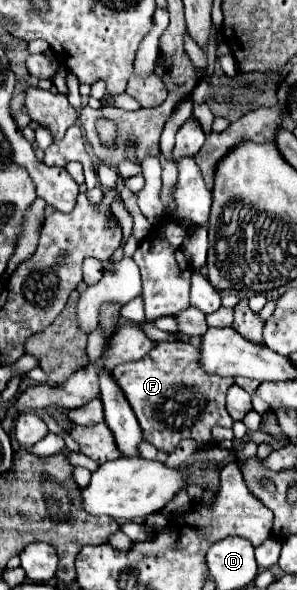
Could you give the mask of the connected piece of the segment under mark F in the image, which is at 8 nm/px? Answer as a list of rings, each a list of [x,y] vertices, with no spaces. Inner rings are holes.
[[[158,342],[142,360],[118,364],[112,376],[124,390],[140,422],[144,440],[160,452],[174,452],[184,438],[192,438],[198,444],[198,450],[206,450],[214,446],[214,426],[232,428],[234,424],[224,408],[224,398],[234,384],[234,378],[220,378],[202,372],[202,366],[198,364],[198,348],[190,342]],[[174,398],[180,398],[180,404]]]

